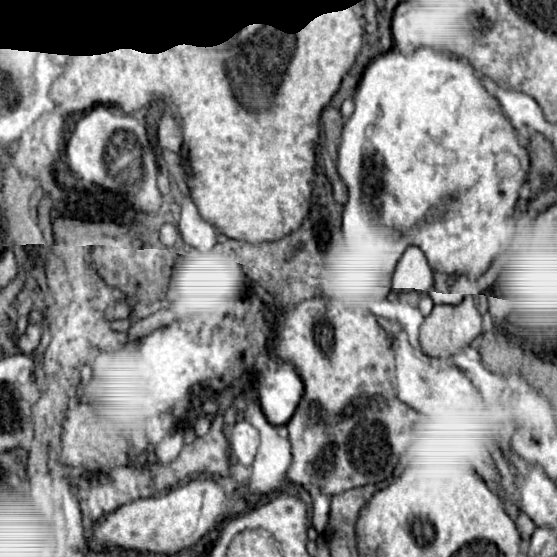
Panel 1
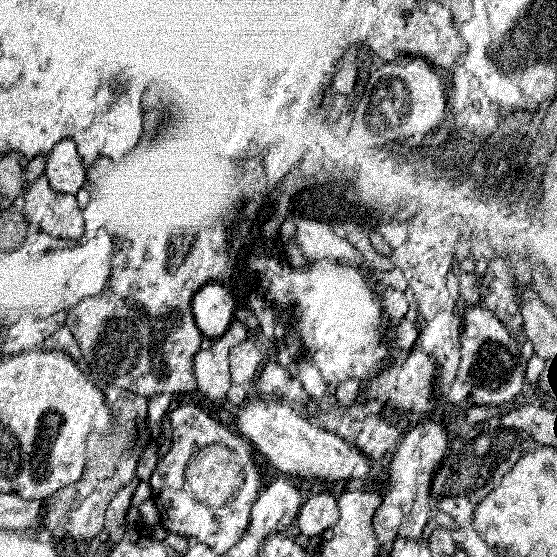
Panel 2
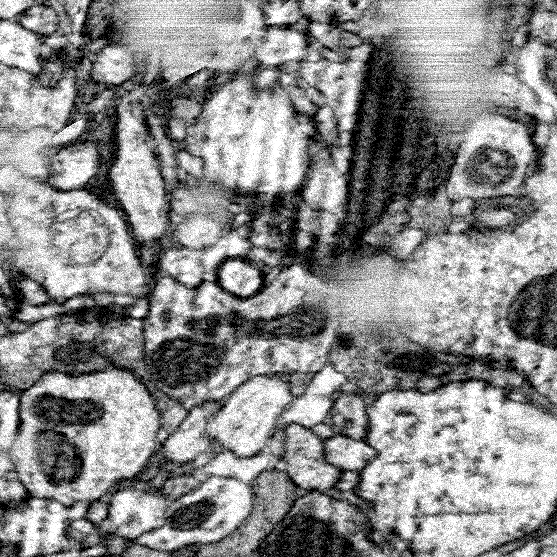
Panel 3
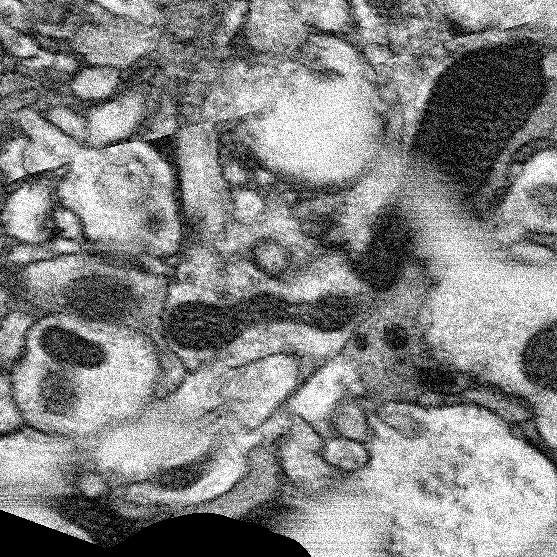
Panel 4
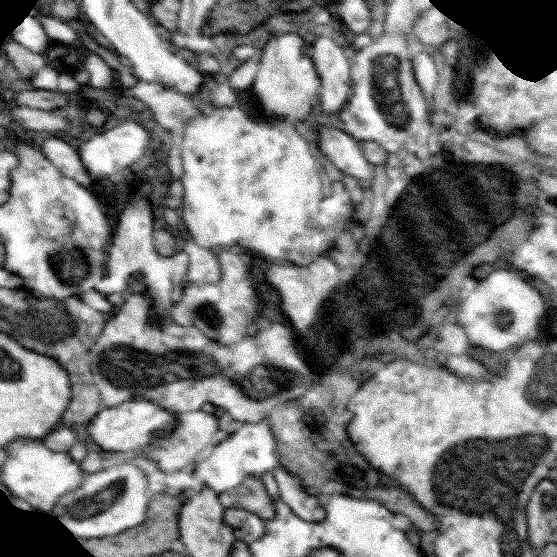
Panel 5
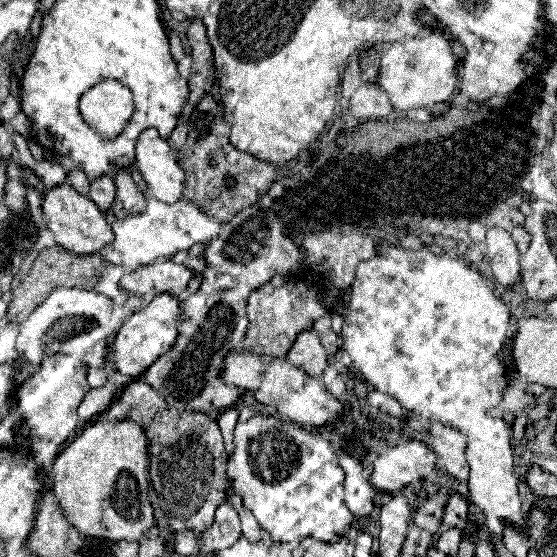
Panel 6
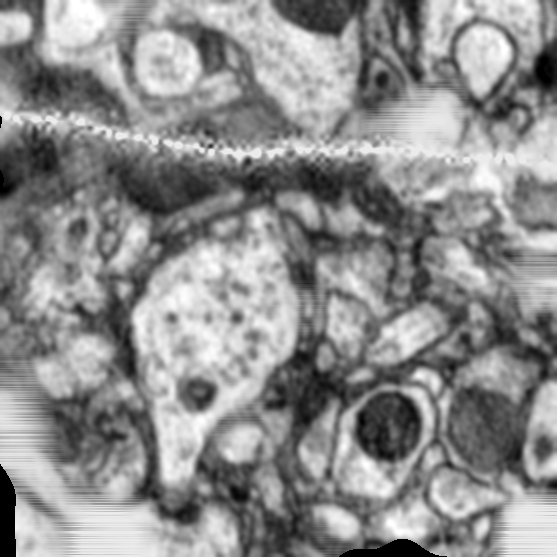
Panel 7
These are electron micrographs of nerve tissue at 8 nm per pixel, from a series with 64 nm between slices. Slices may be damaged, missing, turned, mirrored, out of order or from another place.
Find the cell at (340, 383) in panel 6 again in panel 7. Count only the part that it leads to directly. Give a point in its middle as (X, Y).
(327, 360)

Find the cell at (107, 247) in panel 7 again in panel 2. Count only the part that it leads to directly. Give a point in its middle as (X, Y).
(468, 288)

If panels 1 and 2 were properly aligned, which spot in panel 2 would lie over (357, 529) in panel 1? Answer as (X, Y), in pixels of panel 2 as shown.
(117, 430)

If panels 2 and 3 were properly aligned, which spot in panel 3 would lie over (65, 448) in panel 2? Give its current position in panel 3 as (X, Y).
(72, 388)

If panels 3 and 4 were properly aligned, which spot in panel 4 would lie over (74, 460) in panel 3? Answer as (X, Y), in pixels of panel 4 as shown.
(71, 398)

